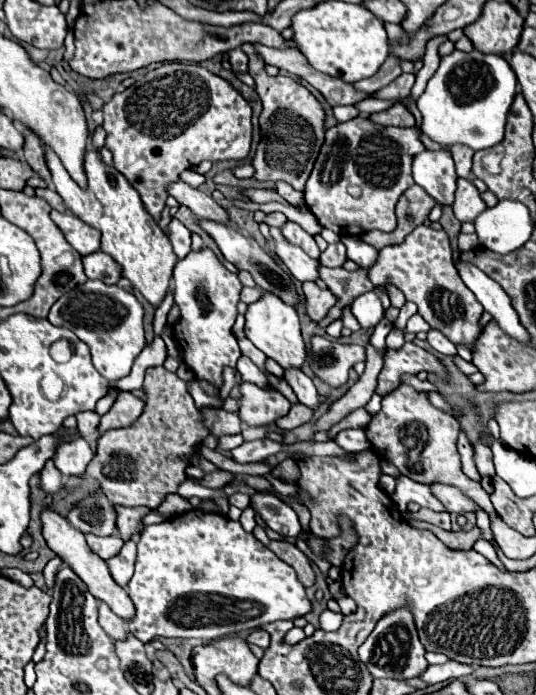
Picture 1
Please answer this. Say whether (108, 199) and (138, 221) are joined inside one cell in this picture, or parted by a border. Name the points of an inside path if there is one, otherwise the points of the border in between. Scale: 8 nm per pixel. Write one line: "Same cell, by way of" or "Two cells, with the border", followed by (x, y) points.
Same cell, by way of (123, 212), (131, 215)

